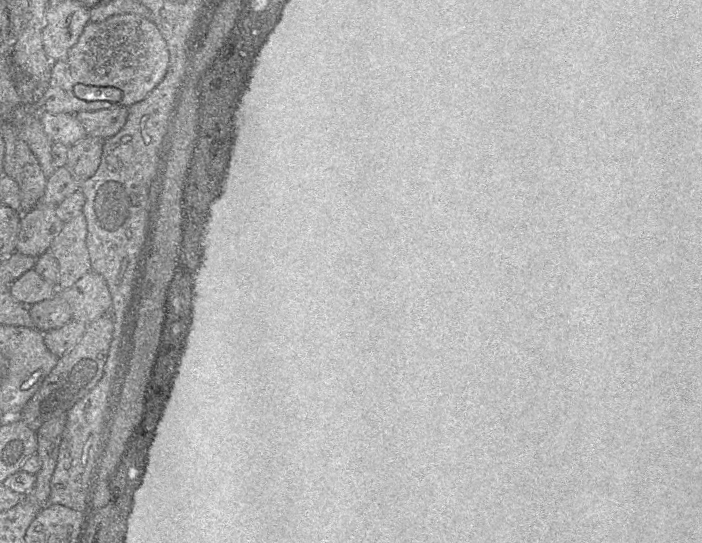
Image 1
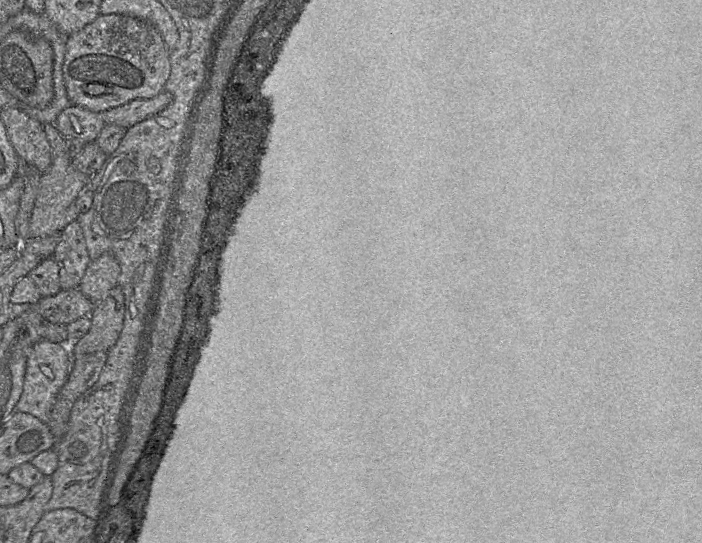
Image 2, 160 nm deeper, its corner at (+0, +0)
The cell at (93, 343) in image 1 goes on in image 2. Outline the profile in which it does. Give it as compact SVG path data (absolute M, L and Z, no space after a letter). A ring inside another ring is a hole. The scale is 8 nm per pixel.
M119 285L112 288L90 313L91 328L82 338L69 342L72 357L108 352L118 340L125 314L124 294Z

